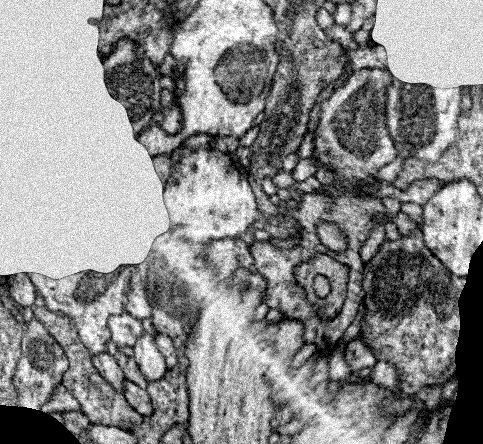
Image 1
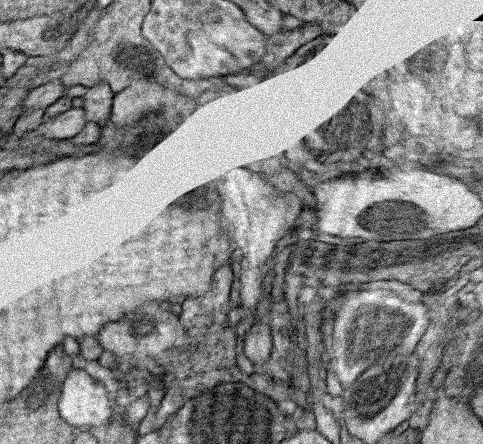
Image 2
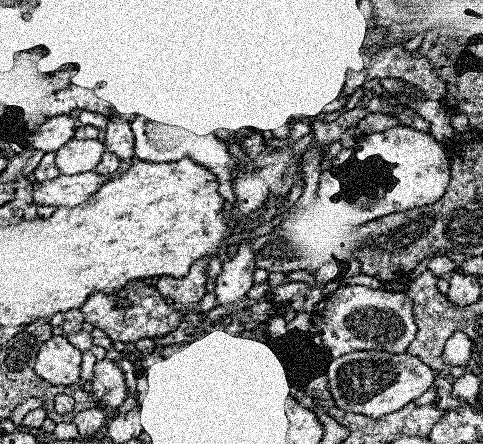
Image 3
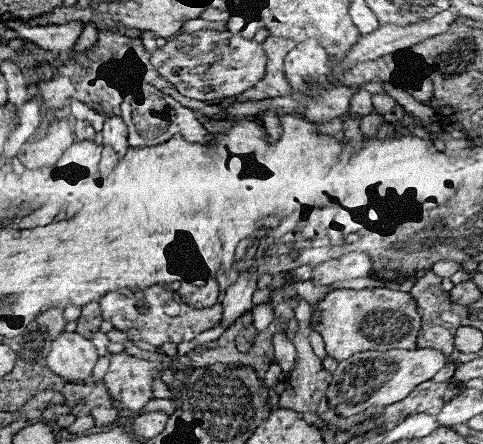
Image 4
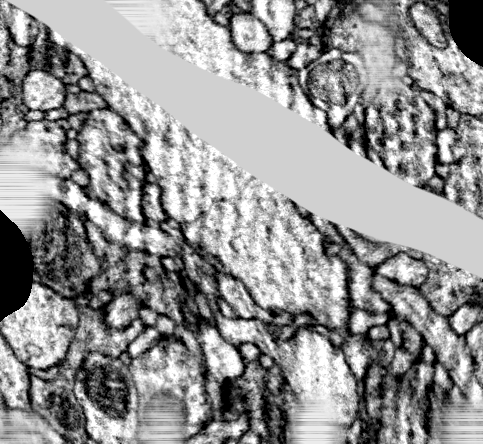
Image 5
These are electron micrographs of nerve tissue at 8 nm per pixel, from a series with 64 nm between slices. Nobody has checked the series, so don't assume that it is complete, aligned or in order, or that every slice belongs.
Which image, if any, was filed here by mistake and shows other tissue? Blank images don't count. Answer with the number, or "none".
none

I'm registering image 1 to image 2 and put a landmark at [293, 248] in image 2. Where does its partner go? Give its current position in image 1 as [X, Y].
[254, 169]

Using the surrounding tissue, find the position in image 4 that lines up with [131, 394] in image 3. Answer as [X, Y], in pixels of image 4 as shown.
[153, 390]

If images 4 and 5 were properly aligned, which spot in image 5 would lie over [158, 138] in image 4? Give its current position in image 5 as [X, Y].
[310, 96]

